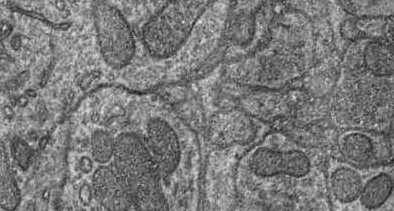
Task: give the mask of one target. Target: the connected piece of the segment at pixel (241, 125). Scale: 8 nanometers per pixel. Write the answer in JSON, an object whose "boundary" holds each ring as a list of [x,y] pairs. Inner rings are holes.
{"boundary":[[[240,108],[218,111],[209,122],[207,140],[214,148],[247,143],[255,135],[251,117]]]}

